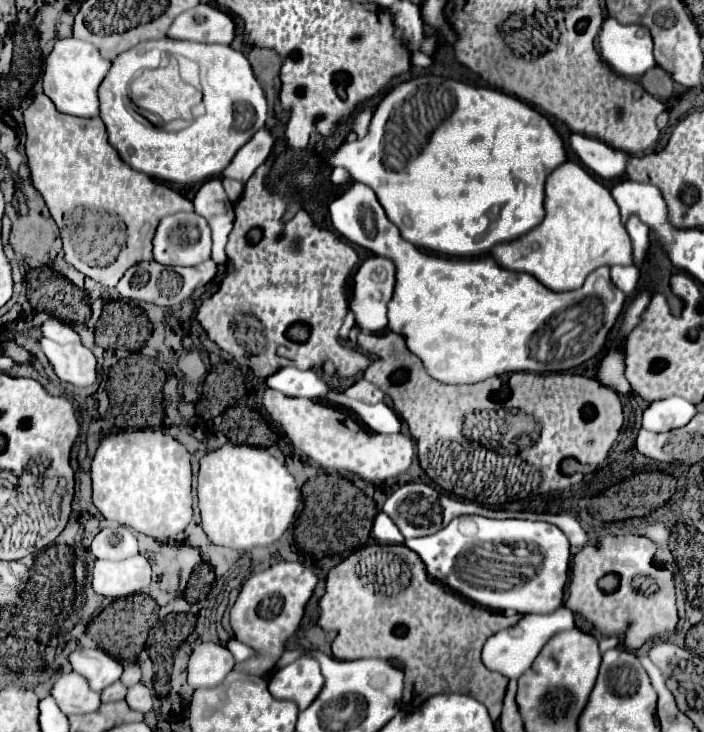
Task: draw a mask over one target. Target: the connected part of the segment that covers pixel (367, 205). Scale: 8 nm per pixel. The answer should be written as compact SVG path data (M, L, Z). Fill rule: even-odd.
M354 182L330 204L332 226L350 242L372 250L378 256L386 256L396 264L396 288L394 296L388 302L388 328L406 338L408 348L424 362L428 374L444 384L474 384L490 376L502 376L510 372L568 372L578 368L586 360L604 352L606 338L614 328L618 316L622 314L626 296L610 282L608 268L598 268L592 272L582 288L572 292L552 292L544 288L530 274L518 274L500 268L490 256L480 260L452 260L436 258L420 252L416 246L400 238L398 228L386 218L382 204L378 202L372 188L362 182ZM574 304L574 318L568 316ZM560 328L572 328L572 334L562 334ZM550 332L552 336L544 338ZM538 342L544 344L544 352L538 352Z

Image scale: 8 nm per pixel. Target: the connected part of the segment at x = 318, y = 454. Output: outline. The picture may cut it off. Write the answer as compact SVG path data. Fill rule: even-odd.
M268 388L264 392L264 408L272 416L272 420L276 420L284 428L284 432L288 434L292 444L298 450L302 450L310 460L314 460L316 464L320 464L324 468L332 468L332 470L338 470L338 472L348 470L352 474L358 474L366 482L380 484L380 482L386 482L390 478L396 478L396 476L404 474L410 468L410 464L412 464L414 442L408 436L404 436L404 434L376 434L376 432L364 430L362 424L358 426L358 422L356 424L348 424L346 422L346 412L340 410L338 406L326 404L322 400L290 398L290 396L282 394L282 392L276 392L276 390Z

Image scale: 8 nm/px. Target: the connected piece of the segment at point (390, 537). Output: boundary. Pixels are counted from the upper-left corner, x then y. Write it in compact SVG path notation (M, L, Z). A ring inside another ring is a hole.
M384 512L376 514L370 534L372 534L372 540L378 544L400 544L404 540L396 524Z

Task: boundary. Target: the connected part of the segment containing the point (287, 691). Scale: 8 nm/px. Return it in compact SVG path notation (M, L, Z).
M300 656L296 662L276 670L268 688L274 698L294 700L298 708L304 710L324 688L320 662L312 656Z

